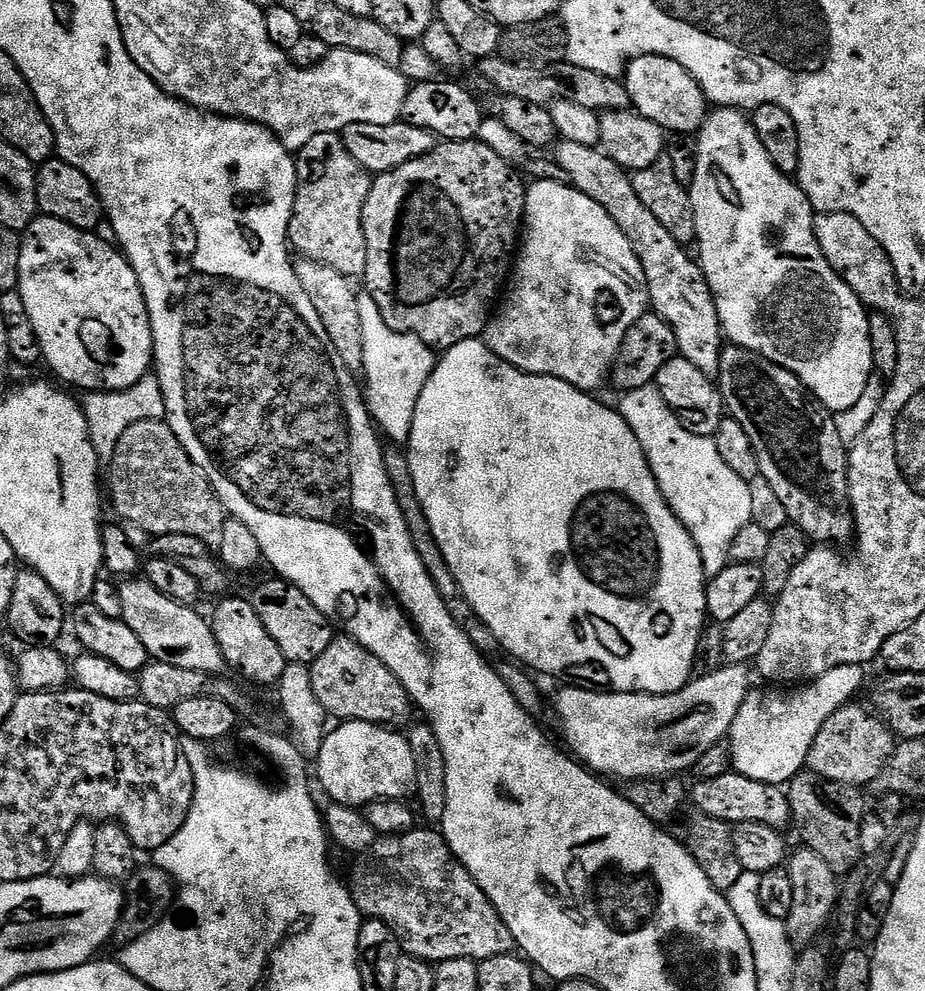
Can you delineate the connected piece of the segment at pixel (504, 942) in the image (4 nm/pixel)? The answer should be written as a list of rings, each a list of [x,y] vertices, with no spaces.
[[[413,830],[405,836],[377,839],[376,845],[363,857],[360,877],[351,881],[350,888],[356,905],[365,917],[380,920],[393,933],[404,939],[411,955],[417,960],[473,960],[479,962],[495,956],[506,956],[513,951],[512,932],[496,913],[495,906],[479,886],[467,868],[456,859],[447,840],[439,831]]]

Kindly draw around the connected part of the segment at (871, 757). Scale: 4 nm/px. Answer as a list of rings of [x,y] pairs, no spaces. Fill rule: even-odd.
[[[849,702],[837,710],[816,738],[809,753],[807,767],[824,780],[839,784],[868,786],[872,776],[883,767],[883,759],[891,751],[894,732],[875,711],[867,712],[857,702]]]

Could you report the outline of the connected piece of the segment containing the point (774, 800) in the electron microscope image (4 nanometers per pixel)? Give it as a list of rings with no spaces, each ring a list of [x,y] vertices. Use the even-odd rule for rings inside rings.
[[[729,770],[725,776],[716,776],[713,780],[702,781],[690,796],[700,811],[712,817],[713,821],[725,820],[729,826],[758,823],[781,829],[782,824],[794,816],[794,805],[783,787],[751,780],[735,770]]]

